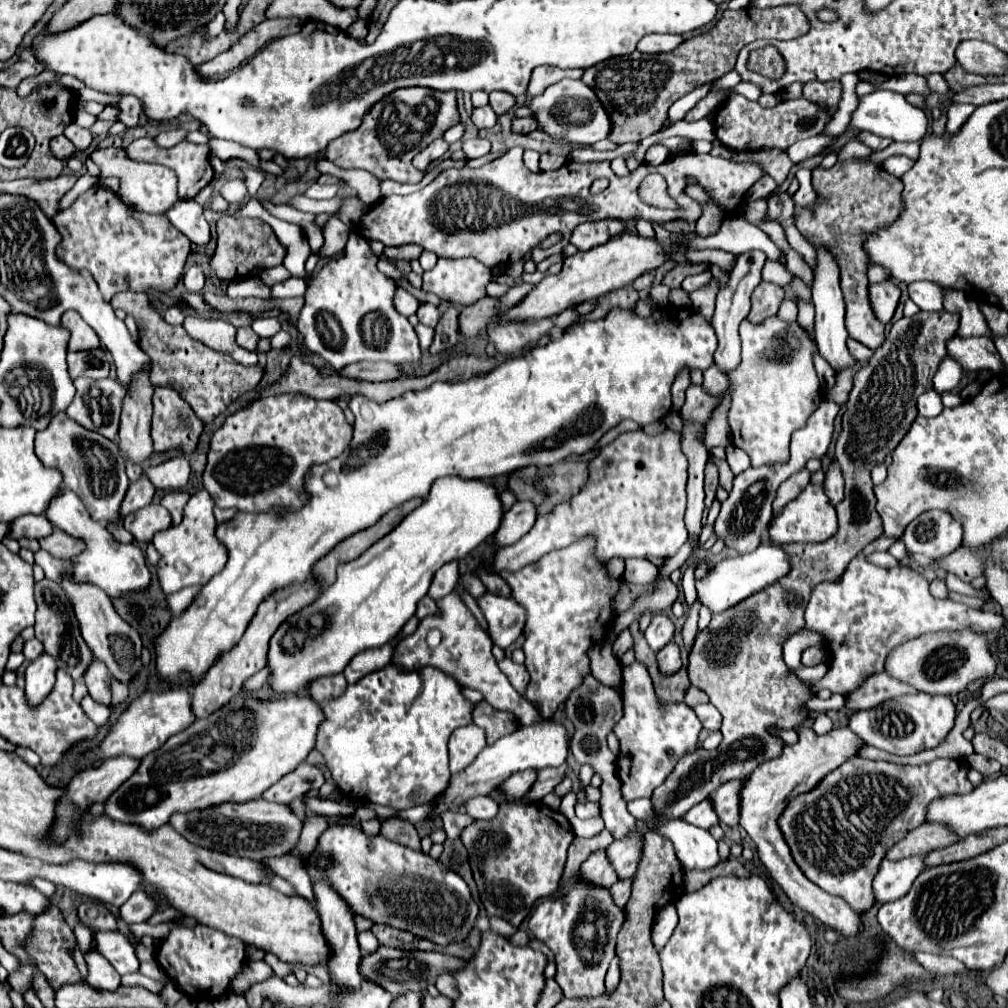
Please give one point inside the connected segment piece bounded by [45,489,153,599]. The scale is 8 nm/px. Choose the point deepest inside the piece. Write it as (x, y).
(118, 569)

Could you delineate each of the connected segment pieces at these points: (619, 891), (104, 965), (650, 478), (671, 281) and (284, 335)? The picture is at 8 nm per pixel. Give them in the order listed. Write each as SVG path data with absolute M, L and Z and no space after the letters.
M619 879L613 887L611 887L611 891L613 891L613 899L615 899L615 903L619 903L619 907L621 905L625 905L627 901L629 901L629 895L631 895L631 879Z
M93 945L93 949L91 949L89 953L85 953L85 961L87 961L87 967L89 967L89 977L87 977L87 981L89 981L93 987L107 991L115 991L121 985L121 976L116 972L114 967L109 967L109 961L107 961L103 955L97 955L95 945Z
M671 429L653 437L643 431L621 433L589 463L589 479L579 495L559 503L549 515L541 515L521 541L497 551L495 569L519 571L545 553L563 549L587 533L597 537L597 557L603 561L615 555L623 559L645 555L673 557L689 535L683 521L689 465L679 445L681 433Z
M675 265L671 271L667 271L665 273L665 277L663 277L663 285L667 285L669 289L673 289L673 287L681 287L681 281L687 277L687 275L695 275L695 273L701 273L701 271L705 271L705 269L709 269L707 265Z
M281 330L279 333L269 338L273 348L288 350L291 348L292 339L287 330Z

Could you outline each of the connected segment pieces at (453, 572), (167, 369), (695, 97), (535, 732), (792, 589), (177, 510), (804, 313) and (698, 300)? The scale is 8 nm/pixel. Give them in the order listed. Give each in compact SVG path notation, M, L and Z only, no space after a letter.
M459 561L445 563L445 565L437 571L437 575L433 577L429 595L437 601L437 599L445 597L447 593L451 593L457 583L459 583Z
M123 291L121 295L115 295L111 299L111 305L115 309L131 313L137 319L139 327L145 331L139 341L139 347L151 357L151 383L161 387L173 387L191 405L191 409L203 423L211 423L219 413L223 413L231 405L233 393L235 399L239 399L243 393L255 389L263 377L263 369L259 365L245 367L237 363L231 355L213 351L201 341L191 339L183 327L173 327L165 323L157 315L155 307L151 305L145 293Z
M709 81L709 83L701 85L701 87L697 87L695 91L691 91L689 95L681 97L677 103L673 103L673 105L671 105L671 109L669 109L669 119L671 119L673 123L677 123L679 119L683 119L683 117L685 117L685 113L687 113L691 107L695 107L695 103L697 103L697 101L701 101L701 99L709 93L709 89L713 87L713 83L715 83L715 81Z
M539 721L529 727L521 725L515 733L501 737L497 743L487 745L485 751L479 753L479 757L461 773L451 777L451 785L447 791L439 795L439 805L433 811L435 815L441 815L443 811L451 807L461 807L467 799L477 795L487 795L489 791L497 789L509 775L525 769L545 769L545 767L559 767L565 763L569 753L569 735L567 729L561 723L555 721Z
M919 311L919 315L915 315L911 319L903 317L903 323L897 323L895 331L887 333L887 341L883 343L883 347L879 347L873 353L873 357L869 359L869 367L865 367L857 373L855 387L847 401L847 413L843 415L843 431L837 439L835 457L841 465L843 479L845 479L845 499L837 507L837 515L839 515L837 533L829 541L823 541L823 543L785 545L785 551L789 551L789 555L795 555L789 575L785 575L785 579L779 579L777 583L761 589L759 593L751 595L749 599L731 607L729 611L715 615L709 623L709 627L697 635L693 651L689 653L689 679L691 679L691 685L703 689L709 695L711 703L721 711L723 741L713 751L705 751L701 747L701 749L685 755L685 759L681 759L677 763L677 767L671 771L669 779L665 779L665 783L661 787L657 787L657 791L653 791L651 803L657 807L657 811L661 811L661 815L669 815L669 819L677 819L677 817L685 815L693 805L705 801L721 783L727 783L731 779L743 779L763 761L769 761L775 755L781 755L783 741L777 739L775 735L771 735L769 727L797 729L799 723L807 717L807 711L799 711L799 707L811 697L811 693L799 677L789 673L789 669L783 661L781 643L785 641L785 637L789 637L795 631L799 631L801 627L805 627L803 613L809 603L809 595L811 595L813 587L823 581L837 581L843 575L849 561L855 555L859 555L867 543L871 543L873 539L877 539L883 533L881 519L875 511L875 495L873 495L873 483L871 483L869 473L907 435L911 423L917 417L917 407L915 407L917 397L921 393L933 389L933 375L937 373L943 357L947 355L945 343L949 337L953 337L957 333L957 327L959 327L959 319L953 313Z
M171 491L163 497L161 505L171 513L173 517L173 525L181 523L181 517L183 517L183 507L185 503L189 501L189 493L187 491Z
M799 301L799 317L797 317L797 321L801 323L801 327L807 329L809 337L815 339L815 335L813 335L813 317L815 317L813 305L811 303L805 303L805 301Z
M713 277L713 283L709 283L709 287L703 287L699 291L691 292L691 301L693 301L693 307L703 313L703 317L711 323L711 317L713 317L713 307L715 307L715 301L717 297L717 281Z

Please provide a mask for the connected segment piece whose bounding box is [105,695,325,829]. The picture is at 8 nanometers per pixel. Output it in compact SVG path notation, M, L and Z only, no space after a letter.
M237 695L225 707L213 711L213 715L197 719L191 727L187 727L179 735L173 735L157 751L143 757L135 775L107 799L105 813L115 821L137 823L145 829L157 829L165 825L175 811L203 811L223 801L253 801L281 777L295 771L297 765L307 759L309 751L315 747L317 729L323 721L325 715L311 697L259 701L249 695Z

